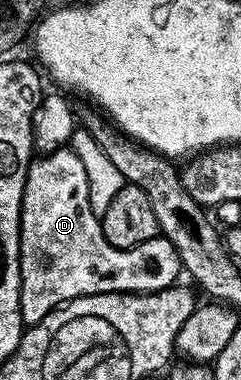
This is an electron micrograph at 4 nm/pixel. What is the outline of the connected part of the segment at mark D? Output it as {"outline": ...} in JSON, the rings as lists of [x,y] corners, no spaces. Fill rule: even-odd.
{"outline":[[[70,148],[54,150],[48,154],[39,154],[27,169],[27,179],[25,180],[25,192],[21,200],[21,252],[19,253],[19,263],[21,264],[21,288],[19,289],[19,311],[27,326],[32,326],[40,322],[45,315],[52,310],[59,309],[65,302],[72,302],[75,298],[82,298],[84,294],[151,294],[154,290],[165,290],[169,286],[176,285],[178,274],[181,274],[177,248],[169,239],[162,236],[153,240],[145,240],[145,244],[137,244],[128,250],[113,248],[109,240],[105,240],[103,235],[103,223],[101,218],[94,214],[90,207],[90,201],[85,197],[85,188],[89,184],[86,176],[85,166],[81,162],[81,157],[77,156]]]}

